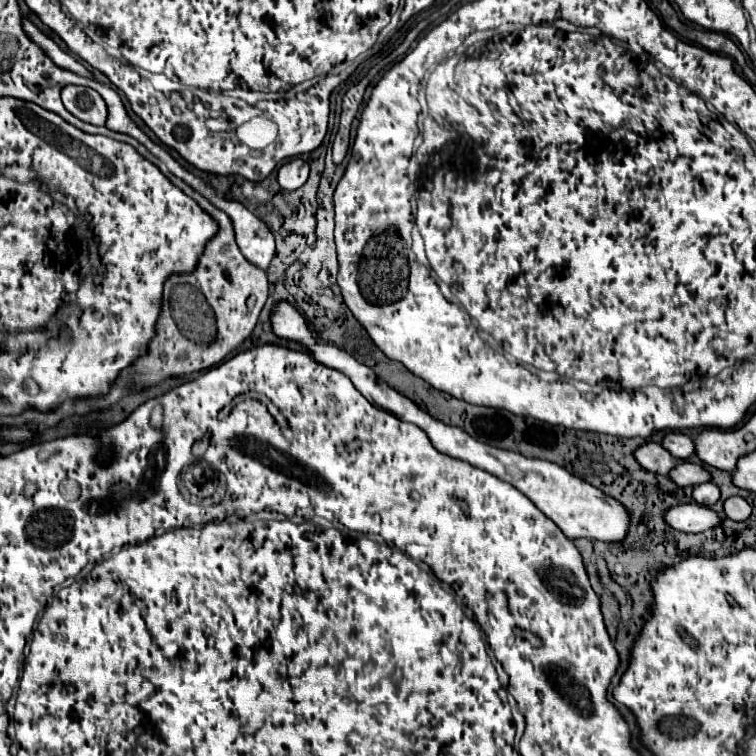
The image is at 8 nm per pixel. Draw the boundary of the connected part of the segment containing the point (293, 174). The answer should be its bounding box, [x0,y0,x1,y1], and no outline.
[277,159,309,191]

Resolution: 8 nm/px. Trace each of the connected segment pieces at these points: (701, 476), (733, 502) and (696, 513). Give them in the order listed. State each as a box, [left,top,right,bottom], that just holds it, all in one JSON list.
[[669,461,709,487],[723,497,751,521],[663,503,723,533]]

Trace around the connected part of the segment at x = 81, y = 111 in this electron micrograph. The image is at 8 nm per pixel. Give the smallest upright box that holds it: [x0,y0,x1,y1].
[61,85,107,125]

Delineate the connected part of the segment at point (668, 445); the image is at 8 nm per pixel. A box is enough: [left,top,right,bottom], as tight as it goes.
[661,433,695,459]

